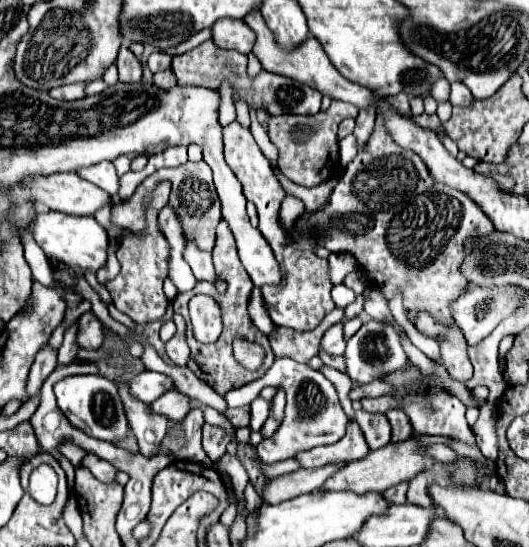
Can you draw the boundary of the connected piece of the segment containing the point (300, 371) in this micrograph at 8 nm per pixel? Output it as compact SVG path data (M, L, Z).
M275 358L273 366L267 370L261 380L255 380L241 388L229 391L225 395L228 407L237 408L250 405L265 386L283 386L287 392L287 406L285 406L287 412L299 412L299 414L285 414L279 430L269 440L263 440L257 446L257 454L263 462L273 464L285 458L293 458L297 452L305 452L315 446L335 444L337 440L345 436L347 416L343 408L339 406L335 386L327 378L323 378L321 372L309 368L307 364L299 364L287 358Z

